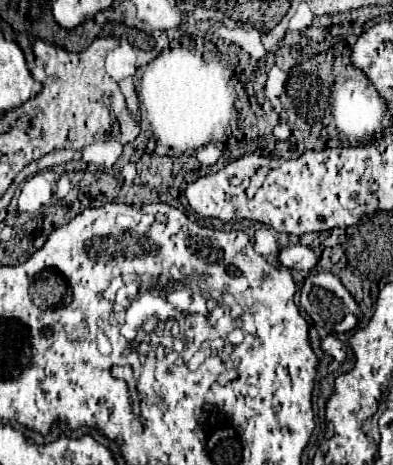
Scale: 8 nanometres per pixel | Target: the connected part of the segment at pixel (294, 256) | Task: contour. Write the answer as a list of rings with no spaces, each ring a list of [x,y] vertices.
[[[303,245],[281,249],[279,261],[287,269],[295,269],[295,271],[313,271],[317,267],[317,255],[313,253],[311,247],[303,247]]]

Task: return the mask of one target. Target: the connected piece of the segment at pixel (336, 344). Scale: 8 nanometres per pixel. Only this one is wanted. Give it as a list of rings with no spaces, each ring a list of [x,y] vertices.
[[[333,335],[325,337],[323,343],[321,343],[321,347],[323,347],[323,351],[325,351],[327,355],[331,355],[331,357],[333,357],[335,361],[339,361],[339,363],[343,363],[343,361],[347,359],[347,349],[345,349],[345,345],[343,345],[337,337],[333,337]]]

